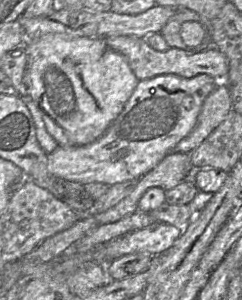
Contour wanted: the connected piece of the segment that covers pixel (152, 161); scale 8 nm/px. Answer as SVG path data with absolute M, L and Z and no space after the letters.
M164 74L139 80L124 109L101 137L83 146L58 145L53 152L47 154L49 171L57 177L82 185L104 183L111 186L128 180L139 180L154 169L165 156L174 150L179 141L192 131L205 98L216 88L218 82L207 74L199 74L192 78Z

